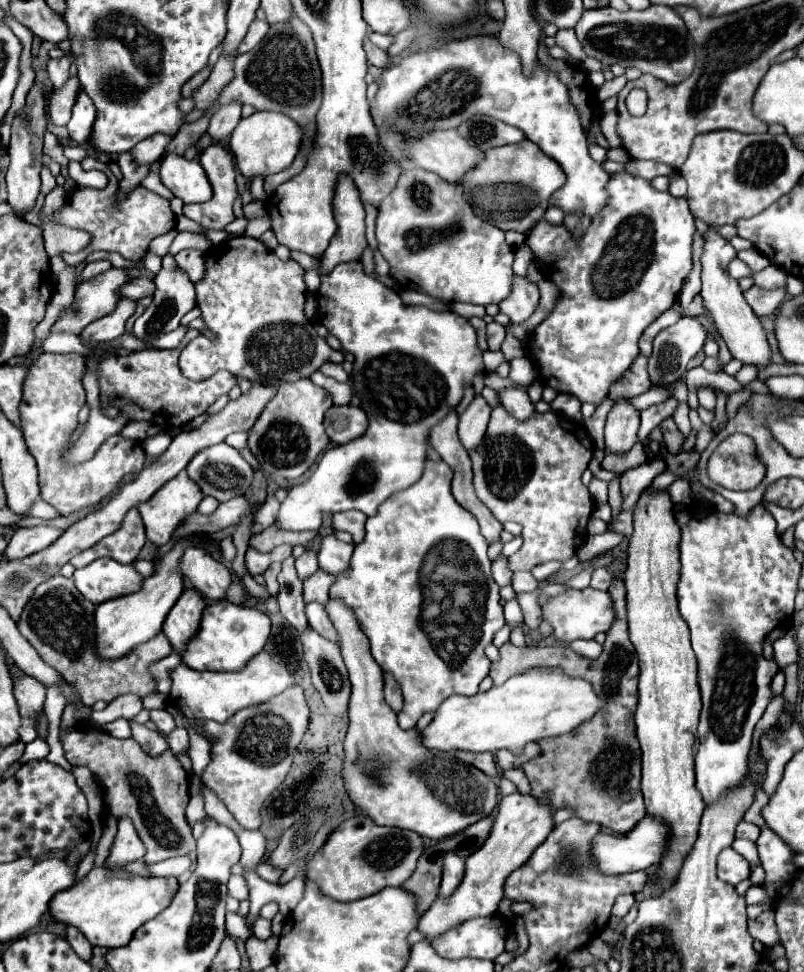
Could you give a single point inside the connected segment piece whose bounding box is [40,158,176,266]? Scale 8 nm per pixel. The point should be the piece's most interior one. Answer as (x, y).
(126, 226)

